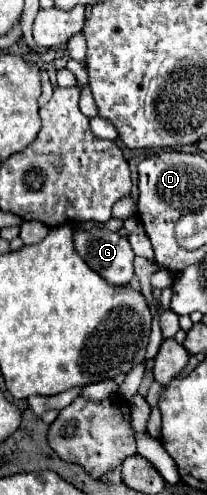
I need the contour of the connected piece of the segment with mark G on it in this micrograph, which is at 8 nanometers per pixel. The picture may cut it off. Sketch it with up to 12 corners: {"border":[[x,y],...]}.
{"border":[[75,228],[81,258],[109,284],[133,278],[133,250],[119,232]]}

